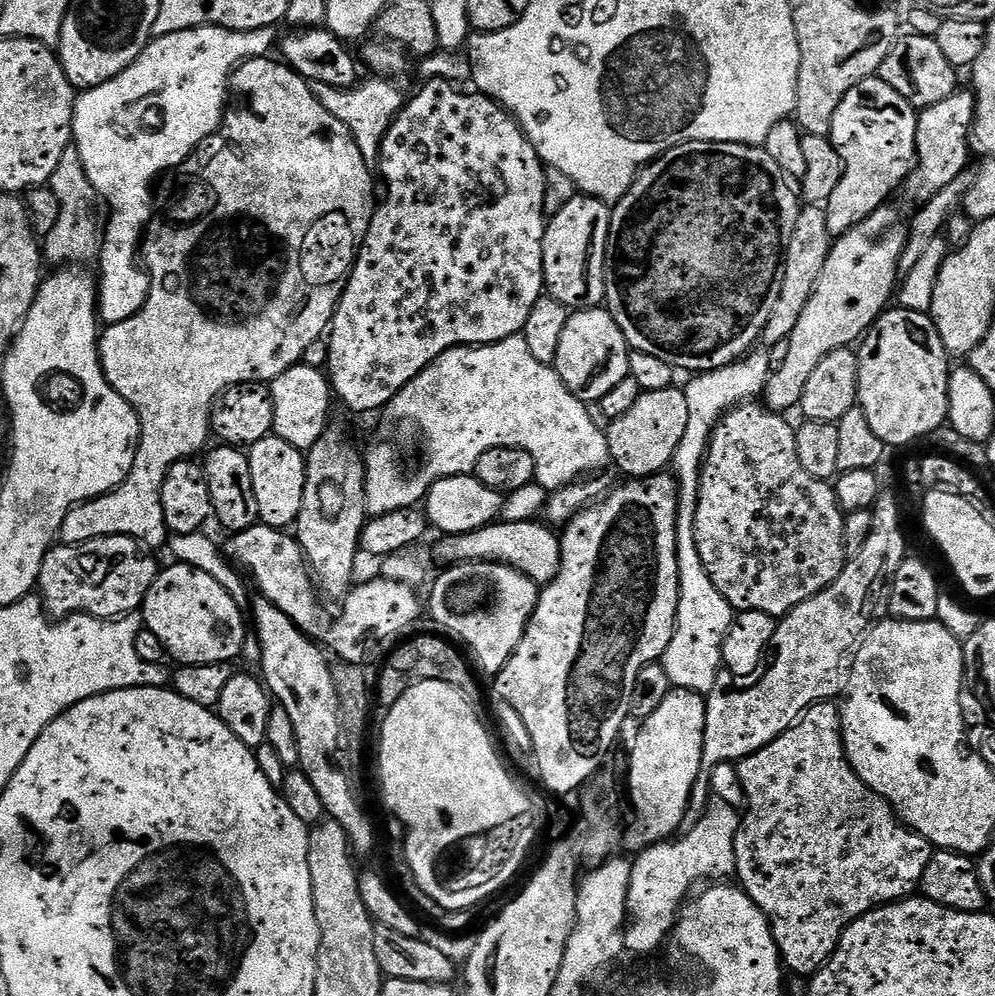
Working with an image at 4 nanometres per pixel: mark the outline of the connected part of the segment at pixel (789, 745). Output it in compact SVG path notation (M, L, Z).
M821 702L807 708L774 742L738 764L746 811L734 842L735 879L766 914L785 969L800 978L811 978L824 967L840 945L844 931L859 916L911 897L919 889L926 862L934 851L933 845L903 823L852 769L840 737L840 708L834 705Z

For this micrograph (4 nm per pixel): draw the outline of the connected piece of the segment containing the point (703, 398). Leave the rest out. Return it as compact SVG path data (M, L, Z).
M752 350L733 364L722 366L718 370L701 372L693 375L688 385L683 385L682 391L686 398L686 434L682 434L682 442L678 442L678 450L674 450L674 458L670 465L671 475L676 478L678 490L678 522L676 523L676 553L678 554L678 578L680 579L680 597L678 598L678 614L676 615L676 629L670 638L670 646L666 646L662 663L666 674L670 674L673 689L685 688L691 692L707 694L711 692L718 679L724 658L724 639L730 630L734 619L734 610L722 598L718 586L710 582L710 574L706 574L706 566L702 566L702 558L698 558L698 546L694 542L694 514L698 514L698 494L700 493L700 475L704 469L704 459L708 457L708 443L712 440L712 432L720 425L720 421L732 411L763 397L764 387L768 385L768 377L773 368L767 351Z

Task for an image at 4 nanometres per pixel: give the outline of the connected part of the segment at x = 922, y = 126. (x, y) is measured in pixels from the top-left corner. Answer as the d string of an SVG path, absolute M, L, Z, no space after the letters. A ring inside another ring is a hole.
M957 90L942 102L936 102L929 108L923 109L916 118L916 159L915 168L909 174L902 185L905 192L916 206L923 206L932 200L940 192L951 189L951 184L960 176L960 171L968 164L968 144L970 148L970 137L972 134L972 120L978 114L976 98L971 91Z

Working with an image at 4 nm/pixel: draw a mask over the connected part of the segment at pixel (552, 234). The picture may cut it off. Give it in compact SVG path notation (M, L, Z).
M578 194L562 210L558 210L547 221L544 230L544 286L547 295L562 302L569 310L598 308L605 303L604 259L608 249L608 227L612 221L609 205L595 196Z

